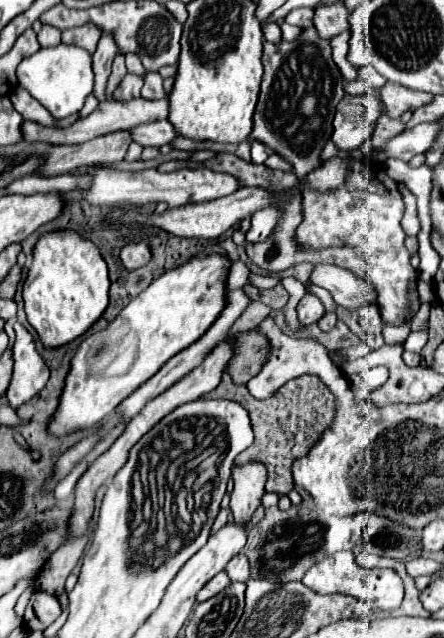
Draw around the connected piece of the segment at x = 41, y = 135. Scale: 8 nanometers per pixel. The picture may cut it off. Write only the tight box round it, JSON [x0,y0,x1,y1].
[24,97,168,145]

